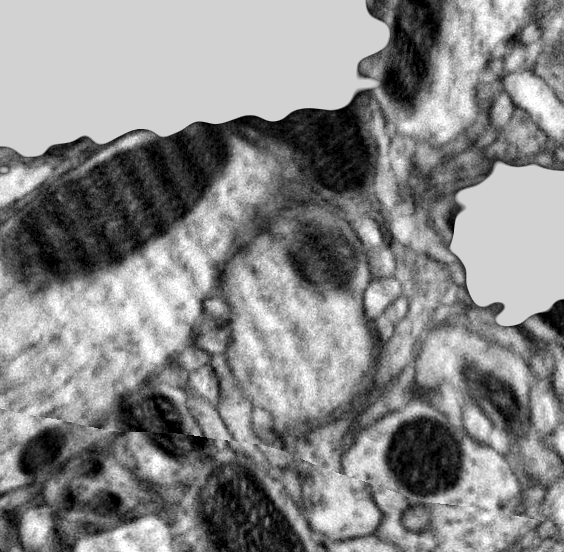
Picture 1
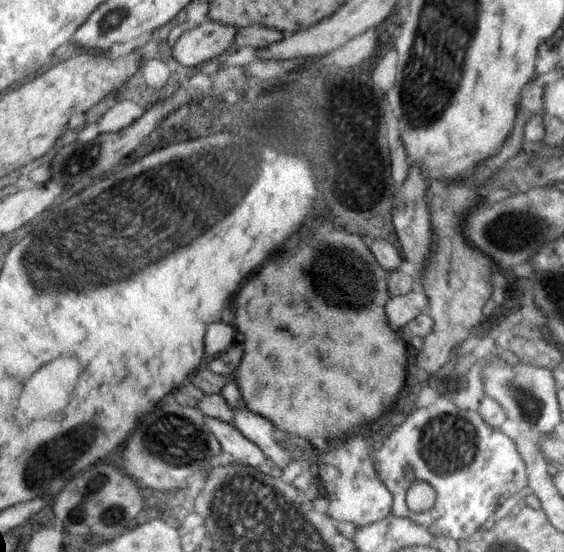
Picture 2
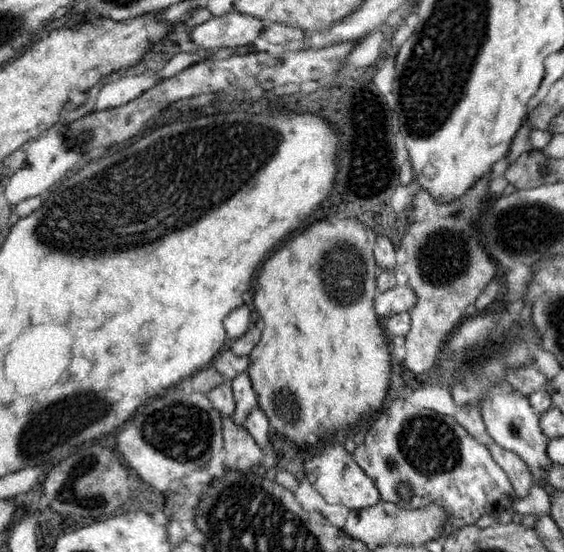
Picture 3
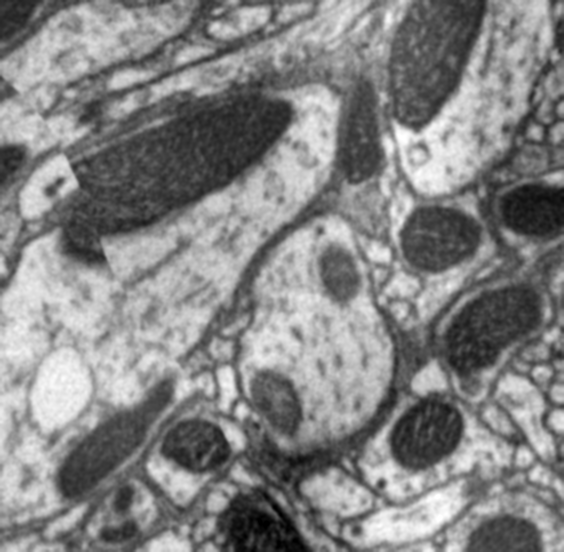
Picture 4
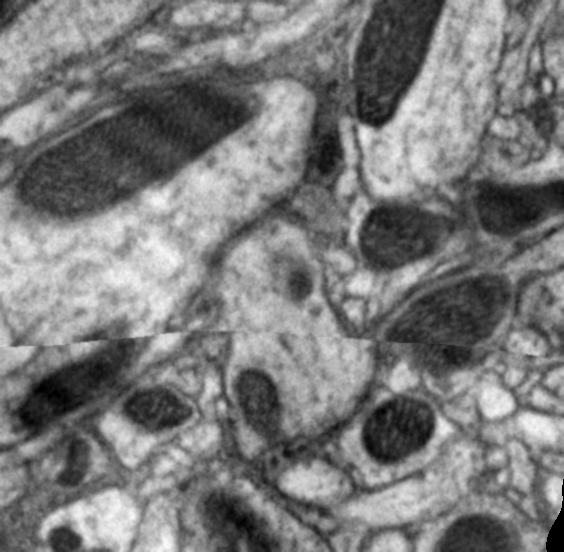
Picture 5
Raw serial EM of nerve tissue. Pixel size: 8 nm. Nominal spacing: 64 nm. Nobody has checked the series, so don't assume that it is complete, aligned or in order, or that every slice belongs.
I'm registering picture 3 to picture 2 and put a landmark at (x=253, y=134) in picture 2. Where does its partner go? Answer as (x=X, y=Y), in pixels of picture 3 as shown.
(x=261, y=121)

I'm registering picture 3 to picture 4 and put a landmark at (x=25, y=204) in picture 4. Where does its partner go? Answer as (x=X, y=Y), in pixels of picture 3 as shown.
(x=21, y=187)

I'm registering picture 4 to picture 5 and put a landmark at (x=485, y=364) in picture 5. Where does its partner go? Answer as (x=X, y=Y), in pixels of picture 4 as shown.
(x=512, y=365)

